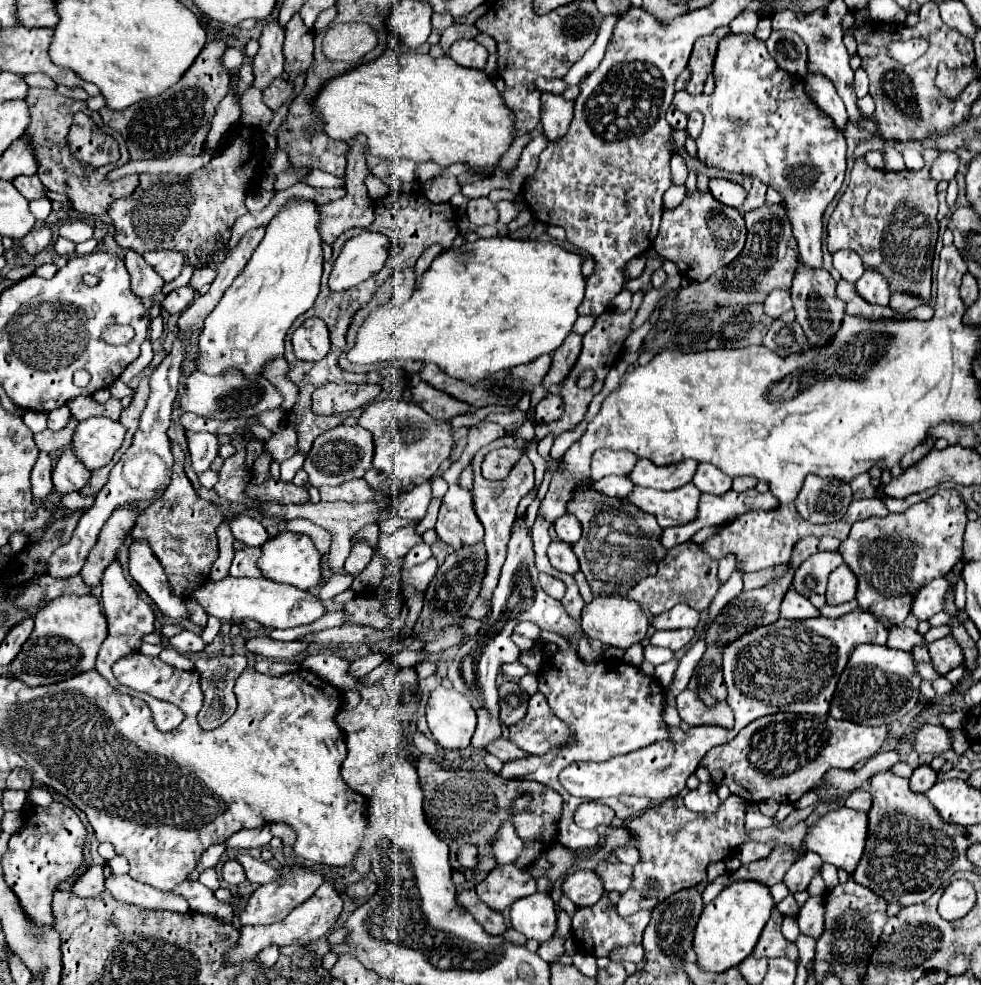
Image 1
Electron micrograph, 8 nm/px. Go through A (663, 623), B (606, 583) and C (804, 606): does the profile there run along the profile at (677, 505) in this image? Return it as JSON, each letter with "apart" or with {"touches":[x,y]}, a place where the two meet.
{"A":"apart","B":{"touches":[645,512]},"C":"apart"}

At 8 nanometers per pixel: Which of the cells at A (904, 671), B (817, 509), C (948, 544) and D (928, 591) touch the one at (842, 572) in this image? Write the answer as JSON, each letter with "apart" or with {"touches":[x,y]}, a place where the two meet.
{"A":"apart","B":"apart","C":{"touches":[854,575]},"D":"apart"}

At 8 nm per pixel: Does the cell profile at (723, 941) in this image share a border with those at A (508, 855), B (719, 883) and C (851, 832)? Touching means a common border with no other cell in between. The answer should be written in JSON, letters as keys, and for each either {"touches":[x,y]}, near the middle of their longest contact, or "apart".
{"A":"apart","B":{"touches":[716,896]},"C":"apart"}

